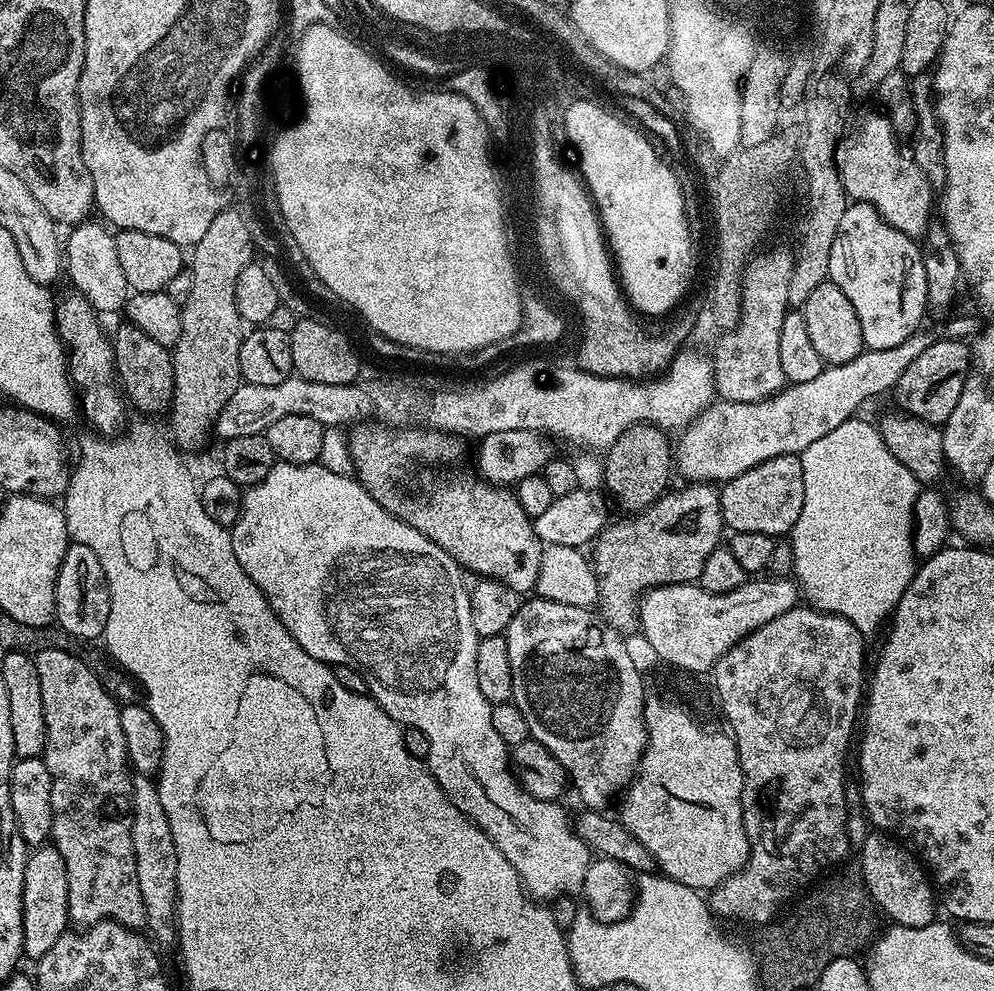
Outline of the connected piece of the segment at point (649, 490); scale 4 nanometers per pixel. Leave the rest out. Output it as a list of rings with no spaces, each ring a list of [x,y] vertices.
[[[635,424],[627,428],[606,450],[604,484],[616,495],[621,513],[635,514],[659,500],[669,491],[668,479],[674,476],[674,444],[669,433],[654,424]]]

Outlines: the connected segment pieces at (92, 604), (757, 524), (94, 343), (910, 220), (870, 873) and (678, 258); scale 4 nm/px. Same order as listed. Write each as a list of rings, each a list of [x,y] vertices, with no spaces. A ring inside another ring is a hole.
[[[75,542],[69,543],[66,554],[62,558],[62,566],[58,570],[56,579],[56,619],[61,633],[71,636],[73,641],[99,641],[106,630],[106,618],[110,618],[110,590],[106,582],[106,570],[102,570],[102,562],[94,555],[90,546],[82,546]]]
[[[799,455],[778,456],[763,461],[733,480],[724,482],[719,494],[725,529],[783,537],[780,535],[791,533],[798,522],[798,514],[802,514],[802,502],[806,498],[806,482]]]
[[[77,292],[57,299],[55,303],[56,332],[66,347],[66,367],[69,379],[80,394],[80,410],[97,429],[99,435],[110,438],[119,433],[118,429],[126,418],[124,398],[115,375],[115,353],[111,341],[105,336],[96,310],[84,296]]]
[[[879,115],[866,117],[837,144],[834,159],[840,172],[840,185],[853,201],[874,206],[886,223],[902,230],[902,234],[913,238],[923,237],[934,220],[934,191],[913,157],[900,149],[901,137],[893,128],[892,121],[887,115]]]
[[[879,830],[871,831],[860,845],[858,865],[873,903],[895,924],[921,928],[935,921],[938,902],[929,875],[919,857],[901,841]]]
[[[576,104],[576,108],[566,110],[565,134],[567,143],[572,143],[580,155],[578,172],[600,217],[629,305],[637,313],[645,312],[648,316],[660,316],[670,311],[683,298],[693,279],[688,275],[688,236],[684,236],[684,216],[680,216],[680,192],[676,192],[672,176],[652,160],[648,144],[644,144],[636,132],[628,132],[624,124],[616,124],[612,116],[604,116],[604,112],[592,108],[592,104]]]

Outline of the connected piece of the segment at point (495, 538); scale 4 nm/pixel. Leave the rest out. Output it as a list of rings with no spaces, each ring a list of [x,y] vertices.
[[[376,422],[357,423],[349,432],[352,433],[348,436],[348,452],[356,467],[355,475],[360,485],[372,495],[374,502],[378,502],[378,506],[394,514],[394,518],[414,526],[414,530],[426,534],[430,542],[442,546],[442,550],[446,550],[446,554],[450,554],[450,558],[454,558],[461,569],[469,573],[477,572],[475,575],[480,578],[500,580],[510,586],[510,590],[521,594],[531,593],[535,589],[545,545],[536,536],[533,521],[518,507],[515,491],[489,484],[483,478],[471,480],[468,476],[452,476],[449,480],[436,480],[433,484],[428,476],[420,480],[420,464],[448,464],[463,454],[461,437],[425,430],[420,426],[411,430],[397,430]]]

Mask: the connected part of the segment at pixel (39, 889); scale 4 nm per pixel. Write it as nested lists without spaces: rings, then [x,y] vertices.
[[[40,846],[29,851],[24,871],[24,889],[22,890],[22,949],[23,955],[35,962],[51,950],[54,942],[69,931],[68,919],[68,879],[66,862],[58,854],[55,846]]]

